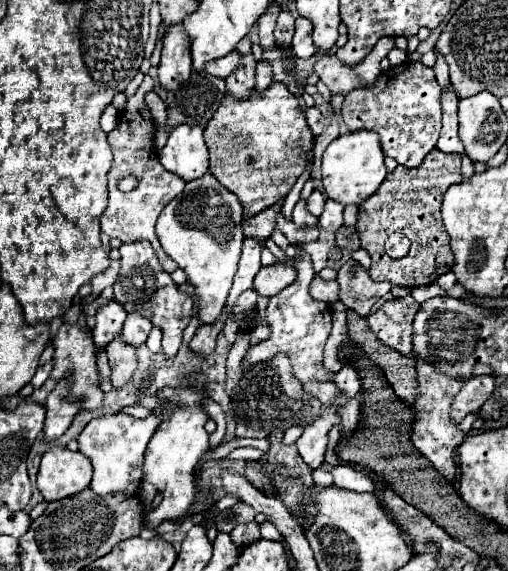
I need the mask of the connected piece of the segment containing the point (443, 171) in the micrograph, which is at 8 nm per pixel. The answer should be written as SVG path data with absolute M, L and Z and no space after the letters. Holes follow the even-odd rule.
M434 149L416 169L406 169L398 165L392 173L386 175L380 189L360 205L358 237L362 247L372 257L370 277L374 281L388 281L392 285L414 289L422 285L432 285L442 273L448 273L452 269L454 253L450 249L448 233L442 225L440 203L446 189L460 181L460 155ZM394 233L402 233L410 239L410 251L402 259L388 257L384 249L386 239Z

